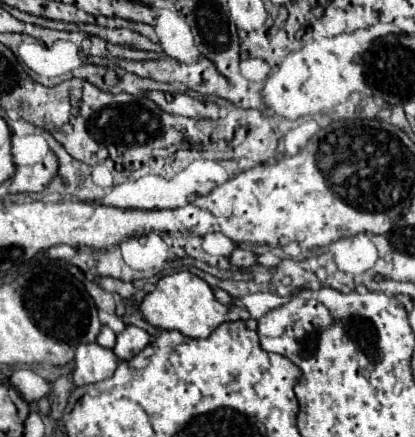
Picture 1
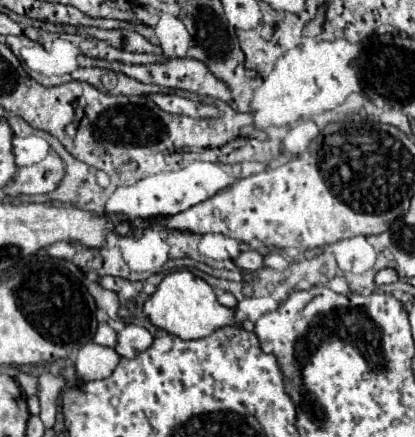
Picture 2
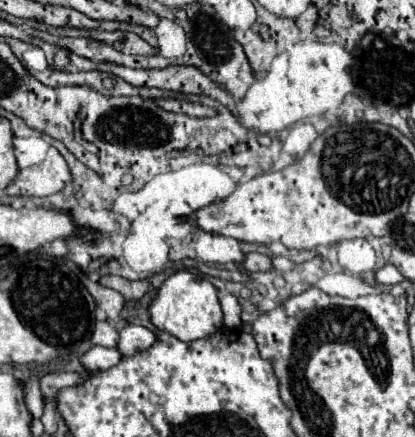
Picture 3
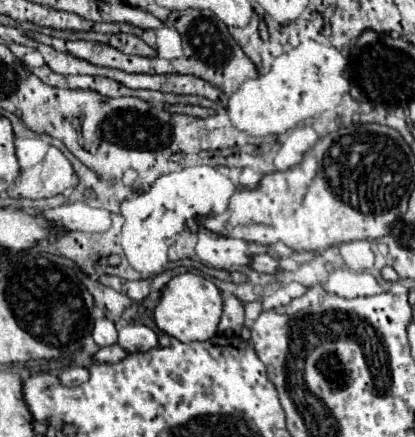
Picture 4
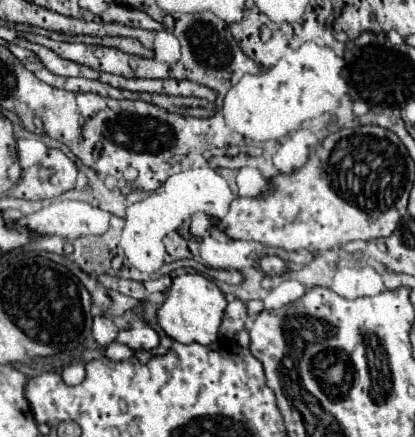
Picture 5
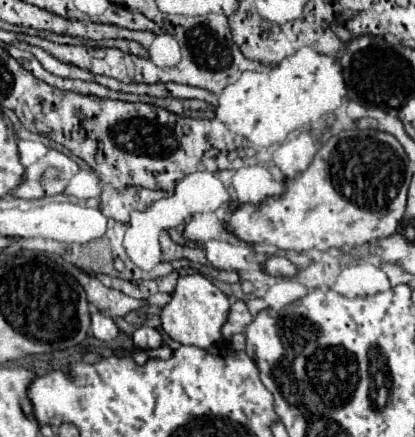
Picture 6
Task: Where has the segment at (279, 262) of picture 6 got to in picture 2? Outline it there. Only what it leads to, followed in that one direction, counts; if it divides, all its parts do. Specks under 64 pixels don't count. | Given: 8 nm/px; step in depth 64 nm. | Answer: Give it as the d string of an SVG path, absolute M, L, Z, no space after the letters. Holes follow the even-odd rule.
M254 250L240 252L240 254L238 254L238 258L234 260L234 264L236 264L238 268L242 268L242 270L252 270L252 272L264 266L264 262L262 262L262 256L260 256L258 252L254 252Z

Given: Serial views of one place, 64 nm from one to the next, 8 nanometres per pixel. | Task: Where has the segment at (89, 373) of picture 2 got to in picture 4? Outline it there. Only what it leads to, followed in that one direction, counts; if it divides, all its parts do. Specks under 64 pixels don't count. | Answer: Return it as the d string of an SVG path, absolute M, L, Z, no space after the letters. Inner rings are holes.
M112 344L112 346L100 348L100 350L92 356L92 360L94 360L94 362L100 362L100 364L116 364L116 362L120 362L124 356L126 356L126 352L124 352L118 344Z

